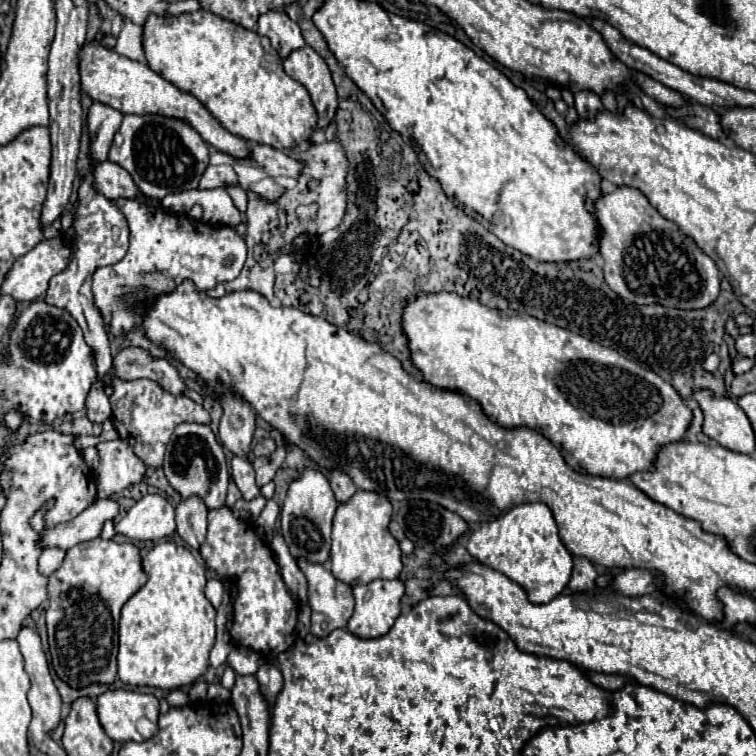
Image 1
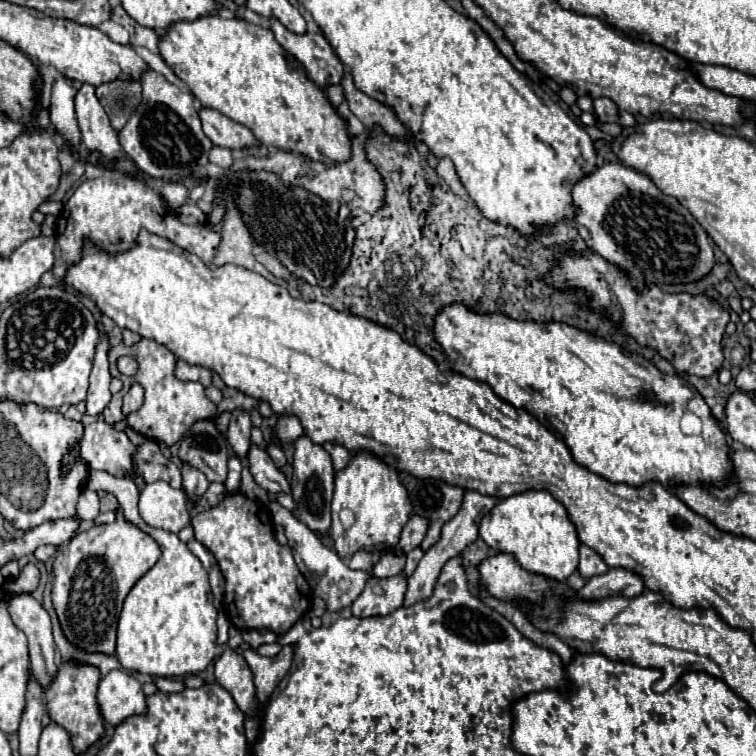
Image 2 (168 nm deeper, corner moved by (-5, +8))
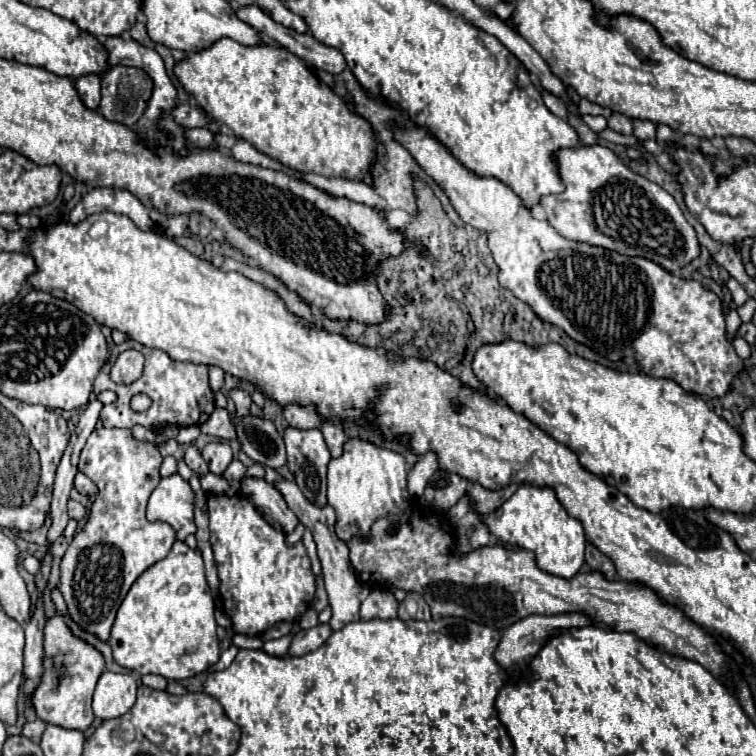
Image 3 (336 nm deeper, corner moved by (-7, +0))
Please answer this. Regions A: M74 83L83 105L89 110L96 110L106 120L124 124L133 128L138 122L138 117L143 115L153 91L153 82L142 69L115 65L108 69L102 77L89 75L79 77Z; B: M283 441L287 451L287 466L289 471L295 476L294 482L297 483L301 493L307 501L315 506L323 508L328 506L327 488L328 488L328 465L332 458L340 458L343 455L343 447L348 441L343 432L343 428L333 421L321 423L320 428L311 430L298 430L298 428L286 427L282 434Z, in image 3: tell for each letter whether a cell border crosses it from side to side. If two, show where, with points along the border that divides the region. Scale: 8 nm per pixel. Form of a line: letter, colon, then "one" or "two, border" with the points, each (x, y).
A: two, border (100, 77), (100, 94), (98, 110)
B: two, border (320, 428), (322, 438), (332, 457)

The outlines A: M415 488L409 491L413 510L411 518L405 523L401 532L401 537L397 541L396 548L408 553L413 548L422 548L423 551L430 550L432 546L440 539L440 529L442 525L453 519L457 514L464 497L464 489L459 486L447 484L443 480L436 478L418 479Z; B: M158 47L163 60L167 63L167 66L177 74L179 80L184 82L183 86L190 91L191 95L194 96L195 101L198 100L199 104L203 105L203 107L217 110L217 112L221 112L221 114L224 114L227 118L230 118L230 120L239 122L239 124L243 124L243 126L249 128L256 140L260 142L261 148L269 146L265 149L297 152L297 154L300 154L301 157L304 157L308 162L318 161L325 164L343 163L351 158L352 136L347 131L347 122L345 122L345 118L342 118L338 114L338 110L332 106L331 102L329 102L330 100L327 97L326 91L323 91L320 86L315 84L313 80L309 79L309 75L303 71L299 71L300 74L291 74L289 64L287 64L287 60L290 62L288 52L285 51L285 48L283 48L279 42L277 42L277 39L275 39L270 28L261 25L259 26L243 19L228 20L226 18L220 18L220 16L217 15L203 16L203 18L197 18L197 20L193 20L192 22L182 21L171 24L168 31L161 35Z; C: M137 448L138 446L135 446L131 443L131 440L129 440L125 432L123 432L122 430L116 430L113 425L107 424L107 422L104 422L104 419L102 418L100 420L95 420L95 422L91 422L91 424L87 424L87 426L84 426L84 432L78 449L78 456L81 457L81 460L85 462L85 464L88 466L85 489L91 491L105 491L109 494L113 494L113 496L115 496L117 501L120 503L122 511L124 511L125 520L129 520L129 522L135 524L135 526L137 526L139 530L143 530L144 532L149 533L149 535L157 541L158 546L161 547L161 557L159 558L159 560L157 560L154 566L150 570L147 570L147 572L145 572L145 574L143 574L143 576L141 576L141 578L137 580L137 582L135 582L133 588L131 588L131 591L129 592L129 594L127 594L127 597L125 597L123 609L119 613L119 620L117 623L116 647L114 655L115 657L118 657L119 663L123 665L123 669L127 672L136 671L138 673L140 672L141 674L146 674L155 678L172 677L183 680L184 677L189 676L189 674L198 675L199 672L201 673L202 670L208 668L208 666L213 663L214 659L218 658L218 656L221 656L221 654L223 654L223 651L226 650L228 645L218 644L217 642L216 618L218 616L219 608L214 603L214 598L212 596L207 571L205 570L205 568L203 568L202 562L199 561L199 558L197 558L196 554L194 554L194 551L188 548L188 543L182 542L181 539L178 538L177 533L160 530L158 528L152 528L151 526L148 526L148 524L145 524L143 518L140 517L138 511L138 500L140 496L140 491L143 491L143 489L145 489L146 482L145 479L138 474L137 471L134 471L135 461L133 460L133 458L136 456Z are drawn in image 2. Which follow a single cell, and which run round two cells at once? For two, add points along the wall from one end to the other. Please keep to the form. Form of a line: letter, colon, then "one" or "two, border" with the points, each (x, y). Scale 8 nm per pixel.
A: two, border (413, 514), (423, 515), (429, 521), (424, 537), (419, 544), (420, 546)
B: one
C: two, border (88, 469), (104, 470), (117, 477), (129, 478), (139, 491)

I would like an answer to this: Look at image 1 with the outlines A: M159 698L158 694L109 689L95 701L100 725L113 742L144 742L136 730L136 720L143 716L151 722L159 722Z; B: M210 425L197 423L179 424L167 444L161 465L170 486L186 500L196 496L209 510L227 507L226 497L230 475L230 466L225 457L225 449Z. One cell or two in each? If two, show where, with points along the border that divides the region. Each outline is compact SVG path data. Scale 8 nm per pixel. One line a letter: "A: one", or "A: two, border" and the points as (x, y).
A: one
B: one

